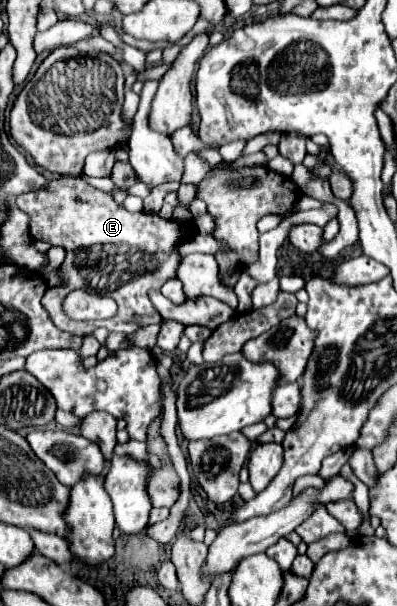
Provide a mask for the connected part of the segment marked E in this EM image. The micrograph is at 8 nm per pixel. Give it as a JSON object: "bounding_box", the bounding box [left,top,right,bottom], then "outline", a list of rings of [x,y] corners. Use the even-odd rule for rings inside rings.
{"bounding_box":[17,176,191,336],"outline":[[[75,176],[49,178],[49,190],[37,190],[17,196],[17,208],[29,216],[29,232],[33,238],[51,246],[63,246],[67,250],[63,270],[67,270],[67,288],[87,290],[93,294],[107,294],[115,298],[119,310],[115,318],[103,322],[75,322],[63,312],[65,290],[47,290],[43,296],[43,308],[49,312],[57,328],[87,336],[91,330],[103,326],[109,332],[133,334],[137,328],[159,324],[161,316],[149,300],[149,290],[159,290],[167,280],[177,276],[177,268],[183,260],[177,246],[191,234],[191,224],[179,224],[177,220],[165,220],[159,214],[131,214],[123,206],[117,206],[109,192],[93,188]]]}

